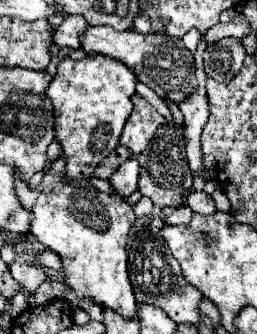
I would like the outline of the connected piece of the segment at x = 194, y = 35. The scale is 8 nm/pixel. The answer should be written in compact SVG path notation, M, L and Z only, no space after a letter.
M188 30L184 36L182 36L182 42L184 42L184 46L188 48L188 50L196 50L196 46L200 44L200 40L202 40L202 36L200 36L200 30Z

